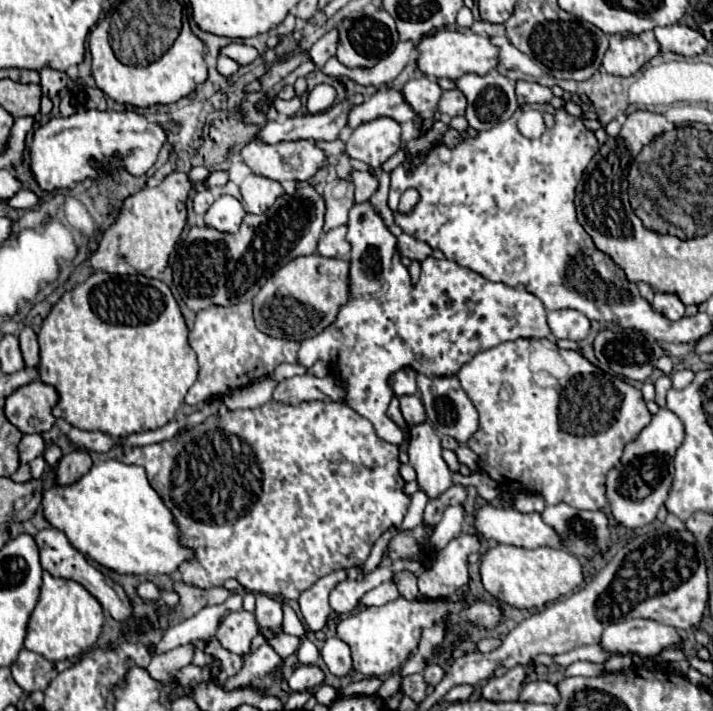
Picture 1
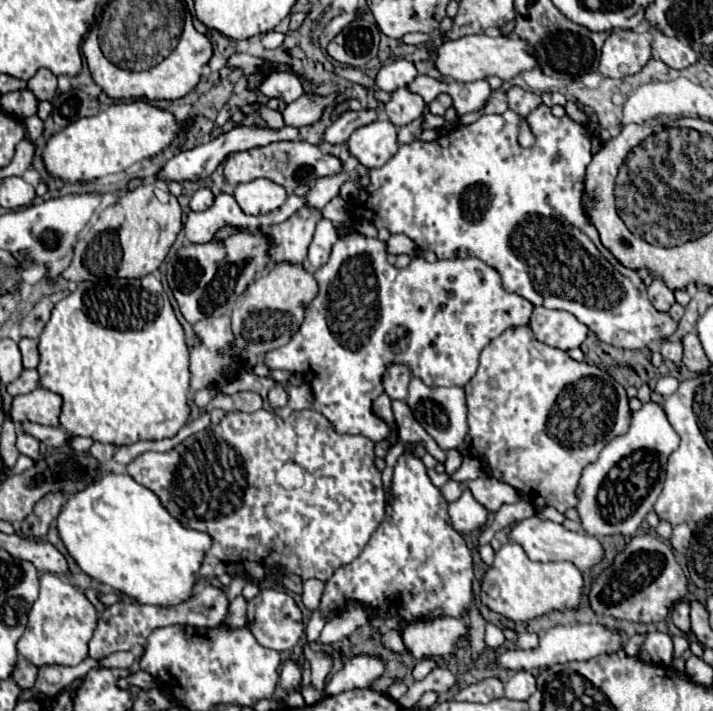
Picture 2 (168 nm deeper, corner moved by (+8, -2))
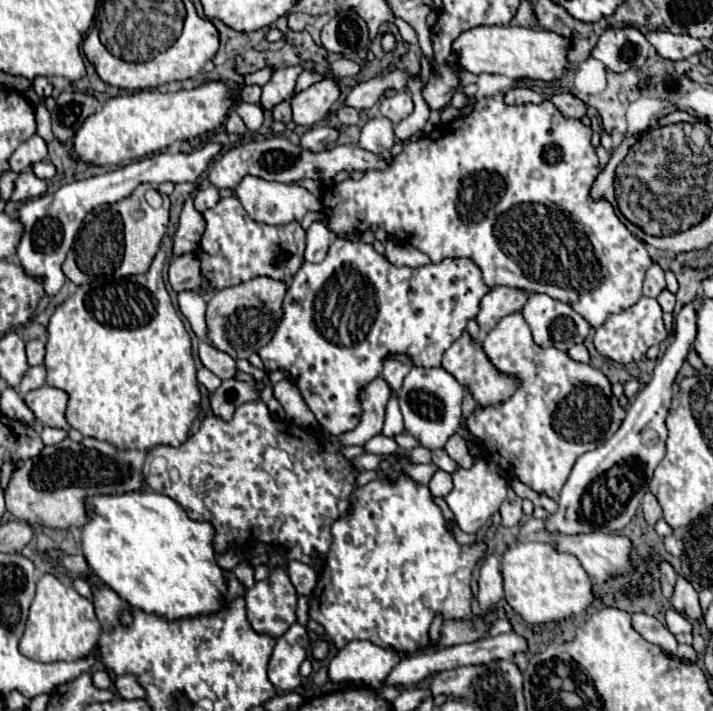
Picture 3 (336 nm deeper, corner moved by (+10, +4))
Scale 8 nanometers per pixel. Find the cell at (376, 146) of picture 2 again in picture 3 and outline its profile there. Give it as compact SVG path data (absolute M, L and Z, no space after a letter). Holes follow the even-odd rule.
M376 117L376 119L370 119L360 129L358 145L370 153L382 155L392 149L394 141L396 141L396 137L394 137L394 129L392 129L392 121L388 121L386 117Z

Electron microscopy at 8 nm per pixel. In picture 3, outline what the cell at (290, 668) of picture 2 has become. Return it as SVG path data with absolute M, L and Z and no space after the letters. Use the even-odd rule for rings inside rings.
M298 621L276 641L276 647L268 661L268 679L274 687L282 691L294 691L302 677L298 673L300 663L306 659L306 649L302 641L308 639L308 631Z

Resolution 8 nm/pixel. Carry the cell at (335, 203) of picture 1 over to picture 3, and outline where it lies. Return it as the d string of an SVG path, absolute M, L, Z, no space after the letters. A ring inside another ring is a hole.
M236 197L220 199L218 205L204 211L202 217L206 227L200 237L200 249L196 251L196 255L200 259L200 271L204 279L214 289L232 287L254 277L270 277L288 283L304 263L306 233L296 221L282 227L258 223L248 217Z

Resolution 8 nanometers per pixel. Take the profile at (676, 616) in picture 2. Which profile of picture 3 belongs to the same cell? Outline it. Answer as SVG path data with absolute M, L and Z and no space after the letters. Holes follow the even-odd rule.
M660 561L658 563L658 571L660 571L660 585L662 585L662 595L666 597L666 599L670 599L670 595L672 595L672 589L674 589L674 581L676 581L676 571L672 569L672 565L670 563L666 563L666 561Z

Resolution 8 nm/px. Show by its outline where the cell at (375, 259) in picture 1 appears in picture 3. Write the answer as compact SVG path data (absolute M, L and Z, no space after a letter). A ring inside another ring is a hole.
M334 239L334 243L330 245L328 257L322 263L302 263L302 267L298 269L298 273L294 275L284 301L282 301L282 321L276 329L276 333L272 335L272 341L268 345L264 345L258 355L264 363L266 371L276 371L276 369L284 369L288 373L288 379L298 387L302 399L306 401L306 405L310 407L310 411L314 413L314 417L318 419L320 427L330 433L332 437L346 433L348 429L354 429L360 423L360 401L358 401L358 393L364 385L368 385L368 381L372 381L374 377L378 377L382 373L382 361L388 353L406 353L408 357L412 357L416 367L440 367L442 361L442 353L448 349L448 345L452 345L452 341L456 341L456 337L460 337L460 333L466 329L468 319L476 317L476 309L480 309L480 297L484 297L484 293L488 293L488 287L484 285L482 277L480 277L480 269L476 269L476 265L472 265L472 261L468 259L444 259L438 265L424 265L418 269L410 269L410 267L396 267L392 263L388 263L388 259L380 253L374 251L372 245L364 243L364 241L348 241L348 239Z

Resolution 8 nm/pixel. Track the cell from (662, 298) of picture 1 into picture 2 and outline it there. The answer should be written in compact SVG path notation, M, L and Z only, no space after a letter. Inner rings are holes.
M654 279L652 285L648 287L648 299L658 311L668 311L676 303L674 293L660 279Z

